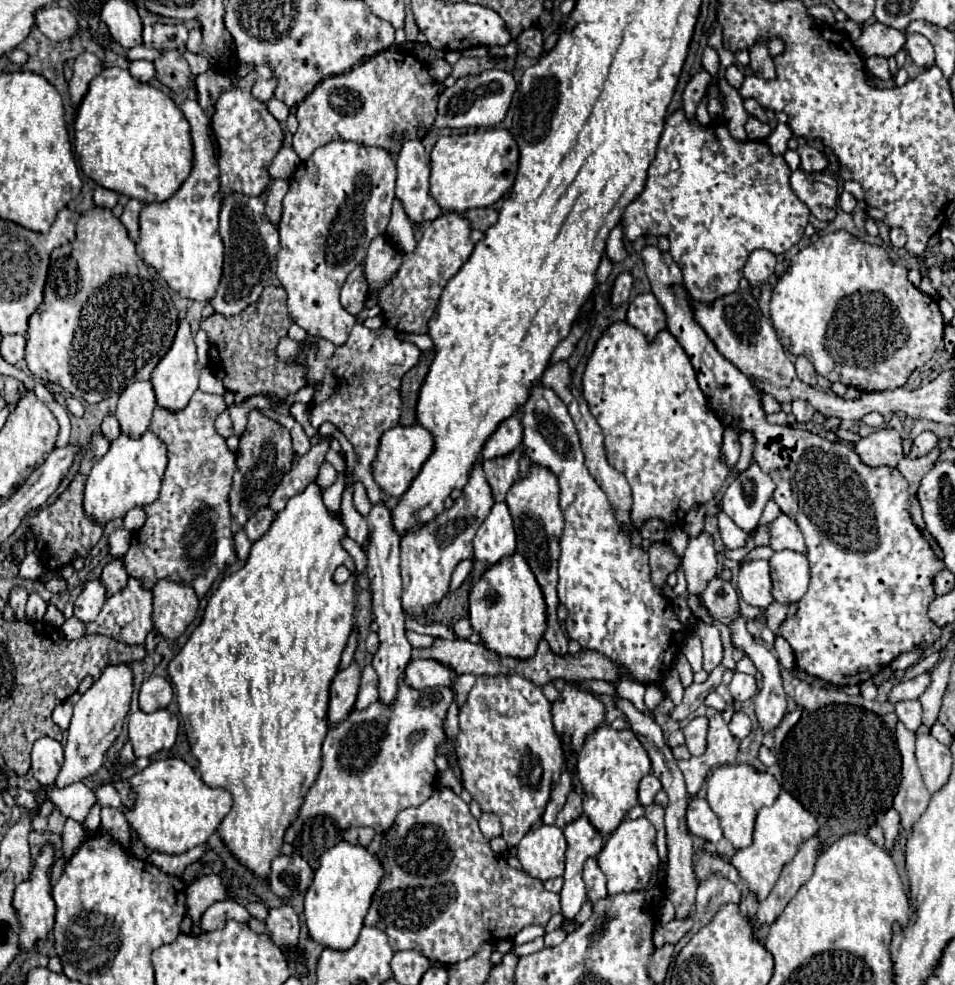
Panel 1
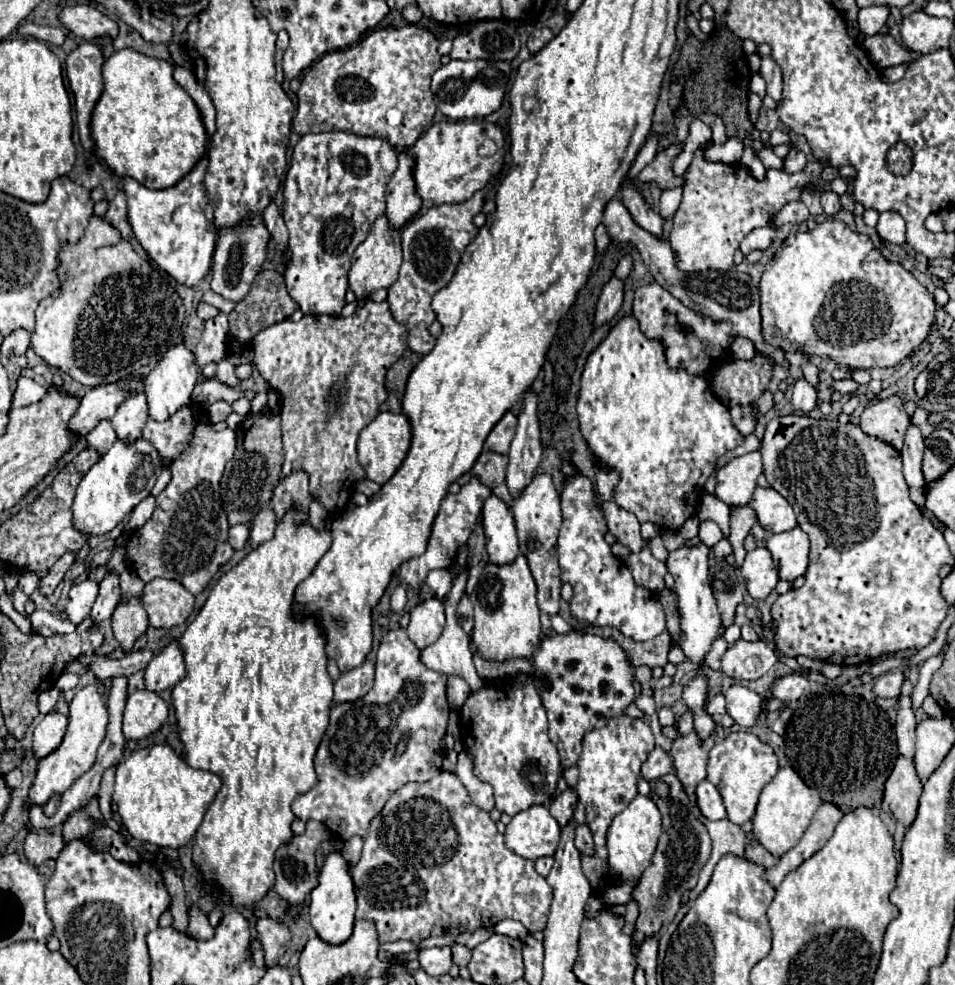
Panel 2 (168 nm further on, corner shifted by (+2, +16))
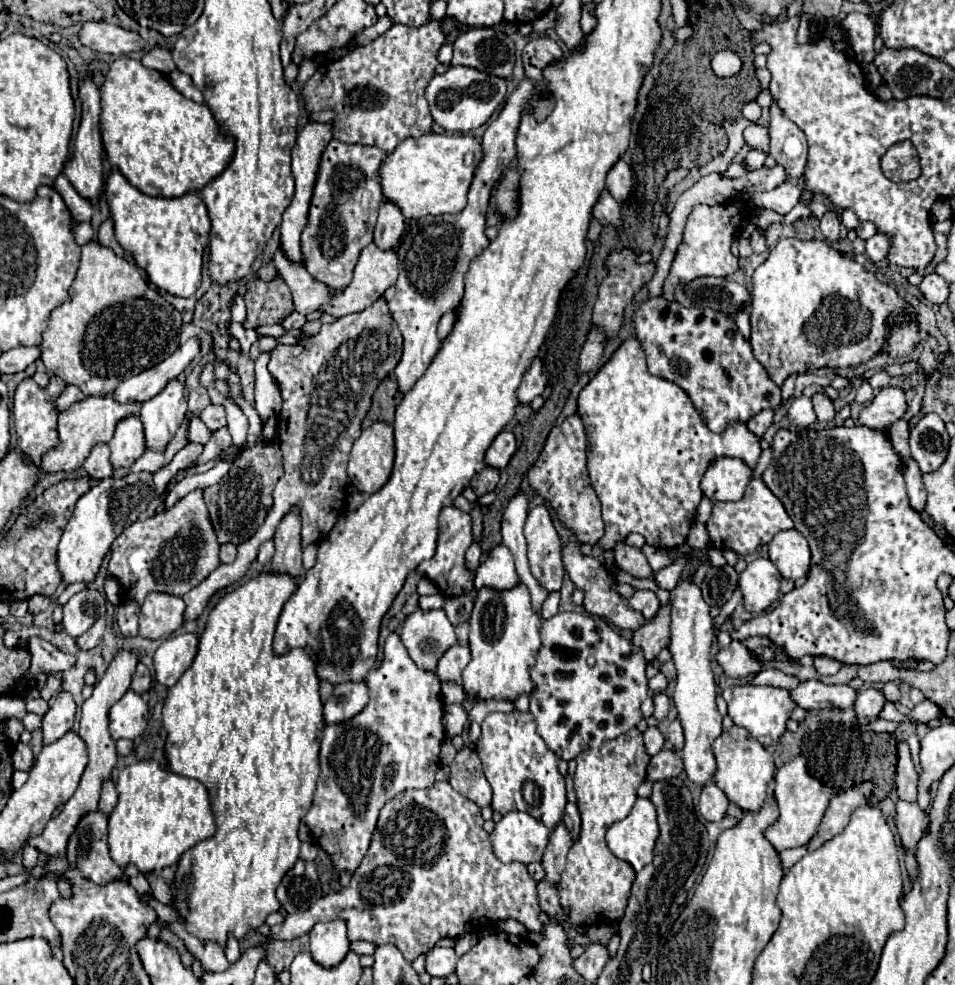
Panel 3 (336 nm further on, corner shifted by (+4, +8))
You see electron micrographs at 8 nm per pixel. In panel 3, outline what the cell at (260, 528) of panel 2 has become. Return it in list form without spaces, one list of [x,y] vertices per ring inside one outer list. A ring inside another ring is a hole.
[[[271,540],[265,542],[265,544],[261,544],[261,548],[259,548],[259,556],[257,556],[257,562],[263,564],[263,566],[267,566],[267,564],[271,562],[271,558],[273,558],[273,552],[275,552],[275,548],[273,548],[273,542],[271,542]]]

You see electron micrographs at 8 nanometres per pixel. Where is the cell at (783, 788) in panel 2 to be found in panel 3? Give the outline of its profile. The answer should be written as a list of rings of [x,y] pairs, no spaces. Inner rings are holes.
[[[797,756],[795,760],[783,764],[779,770],[777,770],[777,776],[775,776],[775,798],[777,798],[777,804],[779,804],[779,820],[775,826],[771,826],[765,836],[767,840],[781,852],[781,850],[787,850],[787,848],[797,848],[797,846],[803,846],[807,844],[813,834],[817,832],[819,824],[821,824],[821,818],[829,806],[829,800],[833,798],[835,790],[831,786],[827,786],[825,782],[821,782],[819,778],[811,776],[807,772],[807,758],[805,756]]]

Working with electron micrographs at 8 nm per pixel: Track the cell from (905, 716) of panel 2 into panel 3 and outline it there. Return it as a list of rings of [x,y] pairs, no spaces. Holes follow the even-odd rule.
[[[899,742],[899,762],[897,762],[897,792],[905,802],[917,802],[917,772],[913,768],[911,752],[907,742]]]

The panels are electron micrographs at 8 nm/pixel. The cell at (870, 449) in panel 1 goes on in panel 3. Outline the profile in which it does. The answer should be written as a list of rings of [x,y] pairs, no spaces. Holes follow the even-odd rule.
[[[887,386],[881,388],[881,392],[869,404],[865,404],[859,422],[873,430],[887,430],[889,424],[903,418],[905,410],[907,410],[905,392],[901,388]]]

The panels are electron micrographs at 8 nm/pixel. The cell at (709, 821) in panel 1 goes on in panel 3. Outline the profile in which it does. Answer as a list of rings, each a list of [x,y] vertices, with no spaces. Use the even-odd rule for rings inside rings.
[[[707,782],[703,786],[699,810],[707,820],[711,820],[711,822],[721,820],[727,814],[727,804],[729,804],[729,800],[727,800],[725,792],[721,788],[717,788],[715,782]]]

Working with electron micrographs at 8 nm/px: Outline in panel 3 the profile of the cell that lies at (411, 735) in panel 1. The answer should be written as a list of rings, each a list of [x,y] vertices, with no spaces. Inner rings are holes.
[[[391,634],[385,640],[383,654],[385,656],[381,666],[377,670],[371,670],[365,678],[371,698],[365,710],[347,722],[331,724],[323,730],[319,756],[321,774],[317,780],[311,810],[303,818],[317,844],[325,852],[329,852],[335,878],[339,878],[341,872],[353,874],[361,864],[377,826],[379,810],[385,806],[385,802],[411,788],[431,788],[435,784],[435,772],[439,768],[439,750],[445,738],[441,682],[433,672],[423,672],[421,668],[417,668],[417,664],[401,644],[399,634]]]

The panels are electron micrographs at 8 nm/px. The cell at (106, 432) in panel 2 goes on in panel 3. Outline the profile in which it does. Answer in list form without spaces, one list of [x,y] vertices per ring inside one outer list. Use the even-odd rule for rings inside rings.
[[[97,444],[91,450],[89,458],[85,460],[83,468],[91,476],[91,480],[103,480],[103,478],[113,476],[113,468],[111,468],[111,462],[109,462],[109,446],[107,444]]]

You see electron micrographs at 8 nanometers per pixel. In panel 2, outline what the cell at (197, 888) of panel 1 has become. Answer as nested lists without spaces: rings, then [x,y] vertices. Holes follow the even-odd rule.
[[[193,904],[187,914],[189,914],[187,934],[193,938],[199,938],[199,940],[209,940],[209,936],[213,936],[213,926],[209,924],[205,912],[197,904]]]

